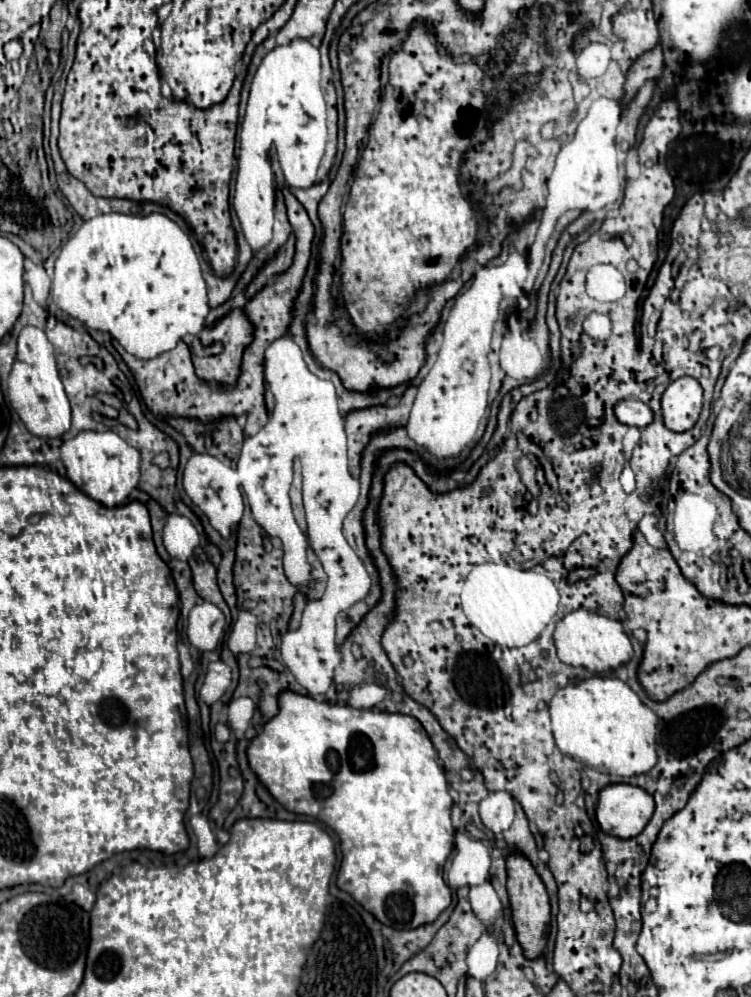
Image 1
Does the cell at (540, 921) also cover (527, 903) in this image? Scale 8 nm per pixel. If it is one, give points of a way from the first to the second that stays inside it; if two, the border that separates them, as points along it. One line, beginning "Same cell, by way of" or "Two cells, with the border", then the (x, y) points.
Same cell, by way of (535, 912)

